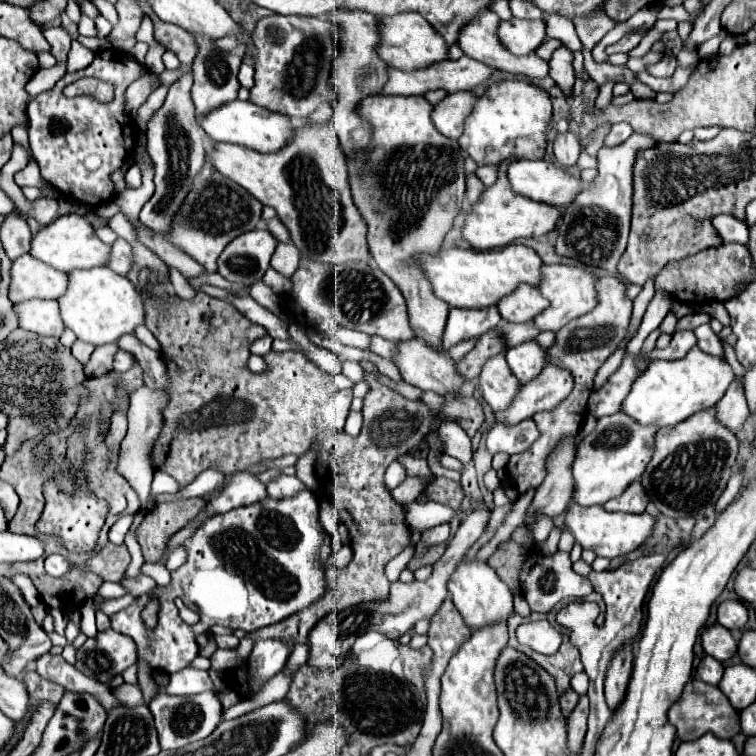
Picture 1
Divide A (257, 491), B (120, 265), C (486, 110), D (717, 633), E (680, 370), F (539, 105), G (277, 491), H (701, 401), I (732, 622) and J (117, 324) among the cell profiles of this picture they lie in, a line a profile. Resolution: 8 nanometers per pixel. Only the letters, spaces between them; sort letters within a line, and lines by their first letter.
A
B
C F
D
E H
G
I
J

